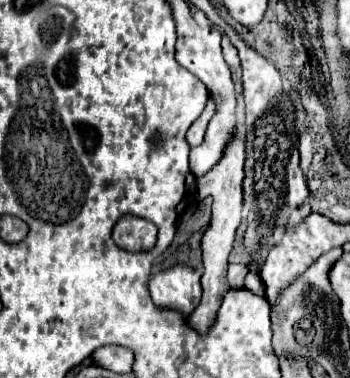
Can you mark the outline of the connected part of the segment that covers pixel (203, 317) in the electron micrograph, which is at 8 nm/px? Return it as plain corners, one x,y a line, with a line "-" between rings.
232,138
232,142
226,146
224,158
202,178
196,182
197,199
201,200
212,196
212,220
202,236
202,262
204,262
204,274
202,274
202,300
188,318
188,324
204,334
208,326
214,322
216,312
222,304
224,294
230,290
226,282
226,268
228,268
228,254
232,250
234,232
240,224
240,212
242,212
242,178
244,178
244,142
240,138

